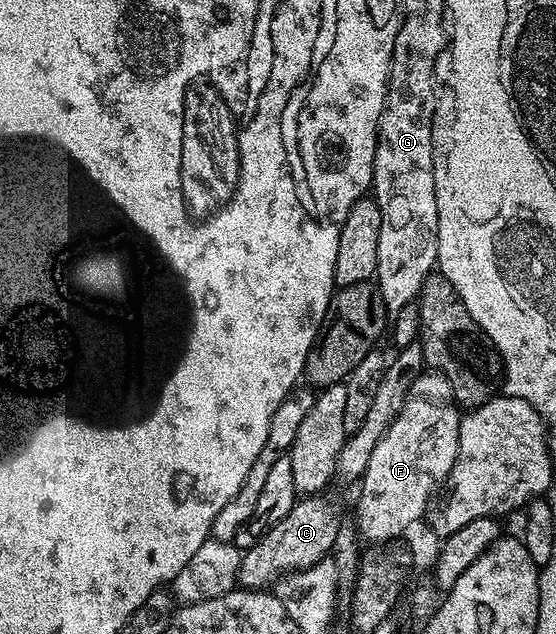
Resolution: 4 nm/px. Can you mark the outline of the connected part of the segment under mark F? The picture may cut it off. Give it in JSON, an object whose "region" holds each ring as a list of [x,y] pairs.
{"region":[[[433,369],[416,375],[416,379],[410,384],[406,400],[402,404],[402,412],[396,419],[388,423],[387,432],[382,436],[382,440],[378,440],[378,444],[370,456],[370,464],[362,475],[364,491],[361,492],[360,499],[356,502],[354,525],[363,541],[365,538],[368,544],[391,543],[393,540],[399,539],[396,537],[411,522],[418,521],[420,517],[421,521],[425,517],[426,511],[437,493],[436,485],[439,482],[441,485],[447,479],[456,462],[461,417],[462,410],[450,388],[448,377]]]}

